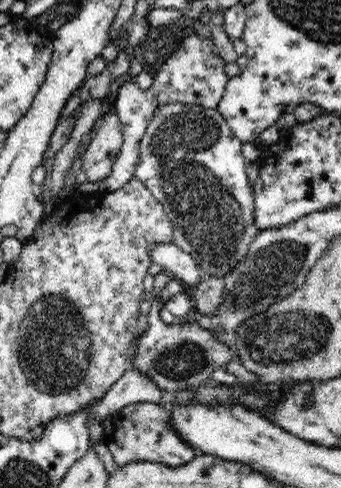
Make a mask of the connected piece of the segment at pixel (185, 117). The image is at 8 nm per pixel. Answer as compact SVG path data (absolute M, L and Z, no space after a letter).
M163 103L152 112L140 139L132 178L141 181L163 205L173 227L172 242L197 262L205 276L225 277L244 258L260 232L252 224L254 187L247 181L241 146L219 111L198 103Z

